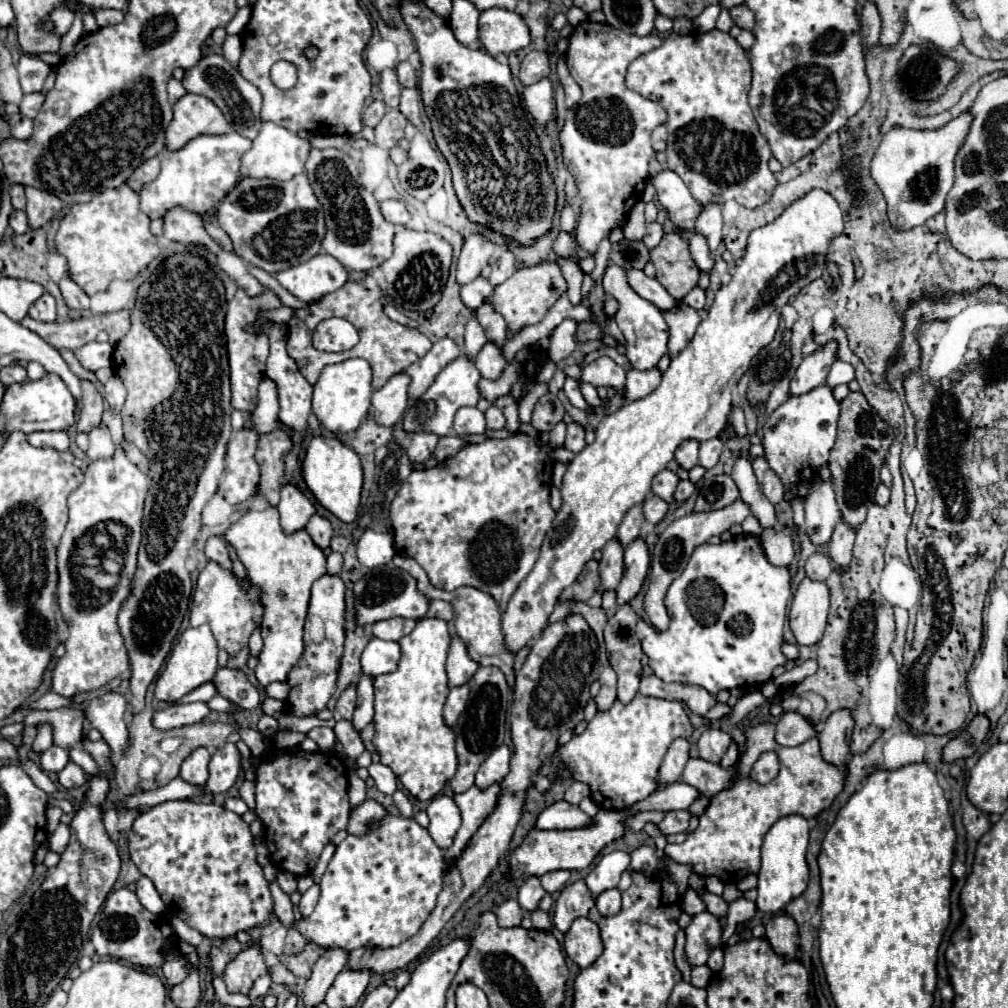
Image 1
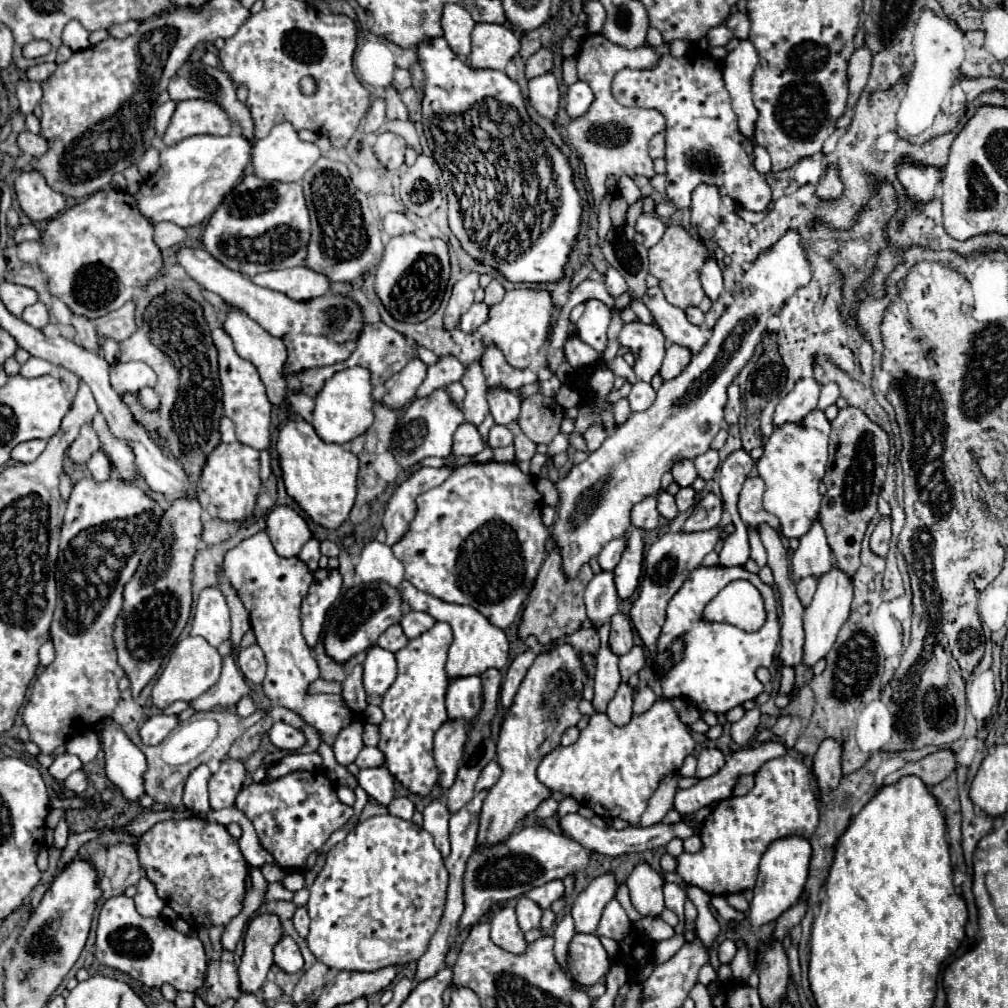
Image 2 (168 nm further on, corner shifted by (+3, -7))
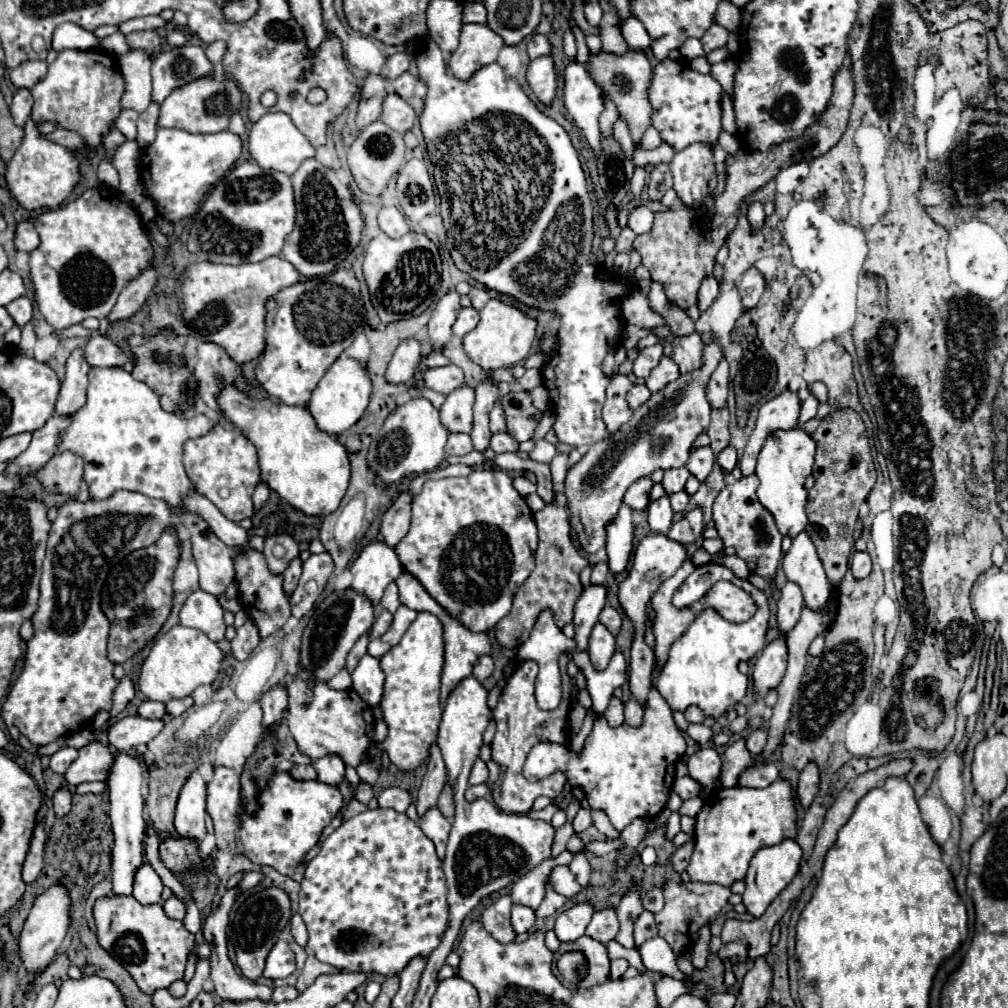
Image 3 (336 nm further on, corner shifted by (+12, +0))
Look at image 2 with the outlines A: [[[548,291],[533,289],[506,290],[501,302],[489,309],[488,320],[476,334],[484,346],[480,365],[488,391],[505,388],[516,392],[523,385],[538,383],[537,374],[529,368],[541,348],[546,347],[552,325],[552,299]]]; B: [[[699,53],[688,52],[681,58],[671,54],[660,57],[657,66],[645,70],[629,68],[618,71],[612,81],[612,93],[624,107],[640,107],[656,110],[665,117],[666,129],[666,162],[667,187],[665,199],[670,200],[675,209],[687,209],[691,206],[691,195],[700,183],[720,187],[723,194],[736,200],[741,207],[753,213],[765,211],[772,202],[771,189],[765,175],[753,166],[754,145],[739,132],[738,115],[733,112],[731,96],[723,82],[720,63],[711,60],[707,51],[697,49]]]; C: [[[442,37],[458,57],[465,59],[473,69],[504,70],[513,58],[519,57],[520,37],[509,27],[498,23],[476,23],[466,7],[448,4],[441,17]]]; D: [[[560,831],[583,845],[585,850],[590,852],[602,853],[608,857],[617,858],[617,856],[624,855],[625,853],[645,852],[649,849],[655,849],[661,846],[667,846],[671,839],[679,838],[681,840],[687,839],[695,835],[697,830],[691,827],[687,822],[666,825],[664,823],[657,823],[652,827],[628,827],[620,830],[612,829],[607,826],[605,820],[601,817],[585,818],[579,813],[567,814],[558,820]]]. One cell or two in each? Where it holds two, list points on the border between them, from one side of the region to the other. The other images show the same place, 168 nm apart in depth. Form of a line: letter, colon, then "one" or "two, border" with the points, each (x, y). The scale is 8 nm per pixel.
A: two, border (484, 346), (495, 346), (515, 368), (527, 368)
B: one
C: two, border (476, 23), (470, 35), (471, 48), (466, 59)
D: one

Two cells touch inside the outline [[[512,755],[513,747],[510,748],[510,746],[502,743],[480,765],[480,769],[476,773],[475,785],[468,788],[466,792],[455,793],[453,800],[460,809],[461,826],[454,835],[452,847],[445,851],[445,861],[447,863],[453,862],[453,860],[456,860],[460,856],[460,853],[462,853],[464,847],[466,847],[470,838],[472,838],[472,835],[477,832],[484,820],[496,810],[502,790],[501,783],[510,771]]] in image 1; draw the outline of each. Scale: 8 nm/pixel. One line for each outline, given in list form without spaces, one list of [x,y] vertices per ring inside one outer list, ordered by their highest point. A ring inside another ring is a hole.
[[[502,743],[499,748],[493,750],[488,758],[482,762],[476,773],[475,786],[483,790],[490,785],[502,783],[504,777],[510,771],[510,762],[513,755],[513,747]]]
[[[496,783],[483,790],[472,785],[466,792],[455,793],[453,800],[460,809],[461,826],[454,835],[452,847],[445,851],[447,863],[460,856],[472,835],[477,832],[484,820],[494,813],[501,790],[501,783]]]

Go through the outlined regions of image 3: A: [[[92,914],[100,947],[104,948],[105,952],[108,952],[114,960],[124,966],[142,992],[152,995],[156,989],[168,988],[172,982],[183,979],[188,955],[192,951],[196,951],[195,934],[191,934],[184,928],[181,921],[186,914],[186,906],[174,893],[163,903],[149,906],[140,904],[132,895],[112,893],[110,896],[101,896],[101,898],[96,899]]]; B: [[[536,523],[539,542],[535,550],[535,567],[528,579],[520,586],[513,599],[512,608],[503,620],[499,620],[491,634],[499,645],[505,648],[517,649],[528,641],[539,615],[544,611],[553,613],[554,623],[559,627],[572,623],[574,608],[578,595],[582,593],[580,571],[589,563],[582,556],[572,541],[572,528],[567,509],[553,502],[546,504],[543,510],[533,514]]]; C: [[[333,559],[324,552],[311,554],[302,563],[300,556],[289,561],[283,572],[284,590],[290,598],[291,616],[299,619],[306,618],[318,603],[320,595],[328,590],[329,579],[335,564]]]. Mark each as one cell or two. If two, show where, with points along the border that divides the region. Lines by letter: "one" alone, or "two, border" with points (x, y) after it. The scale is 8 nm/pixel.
A: two, border (163, 903), (163, 911), (169, 917), (180, 921)
B: one
C: two, border (303, 563), (302, 571), (291, 595)

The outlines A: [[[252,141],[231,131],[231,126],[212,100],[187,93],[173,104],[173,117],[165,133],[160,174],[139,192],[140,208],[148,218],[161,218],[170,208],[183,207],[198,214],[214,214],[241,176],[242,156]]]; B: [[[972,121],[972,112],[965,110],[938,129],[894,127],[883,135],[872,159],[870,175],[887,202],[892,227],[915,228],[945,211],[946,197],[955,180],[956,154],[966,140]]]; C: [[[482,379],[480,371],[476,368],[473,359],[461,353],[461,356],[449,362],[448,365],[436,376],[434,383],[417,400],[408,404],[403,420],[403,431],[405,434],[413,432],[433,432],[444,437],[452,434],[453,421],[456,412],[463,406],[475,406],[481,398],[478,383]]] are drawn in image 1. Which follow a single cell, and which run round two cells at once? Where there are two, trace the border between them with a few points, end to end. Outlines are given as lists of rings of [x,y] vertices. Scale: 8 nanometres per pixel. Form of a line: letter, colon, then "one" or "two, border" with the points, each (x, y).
A: two, border (231, 131), (219, 135), (202, 133), (173, 151), (165, 149)
B: one
C: one

